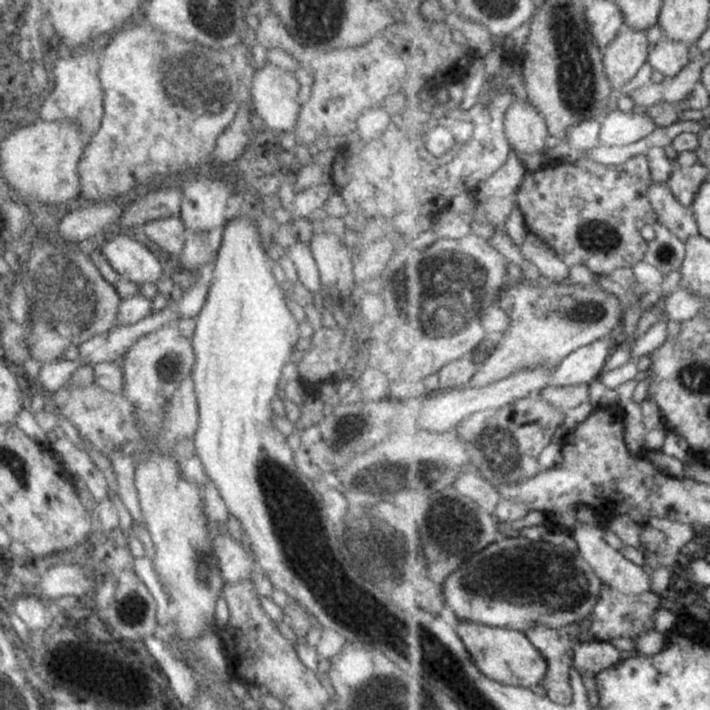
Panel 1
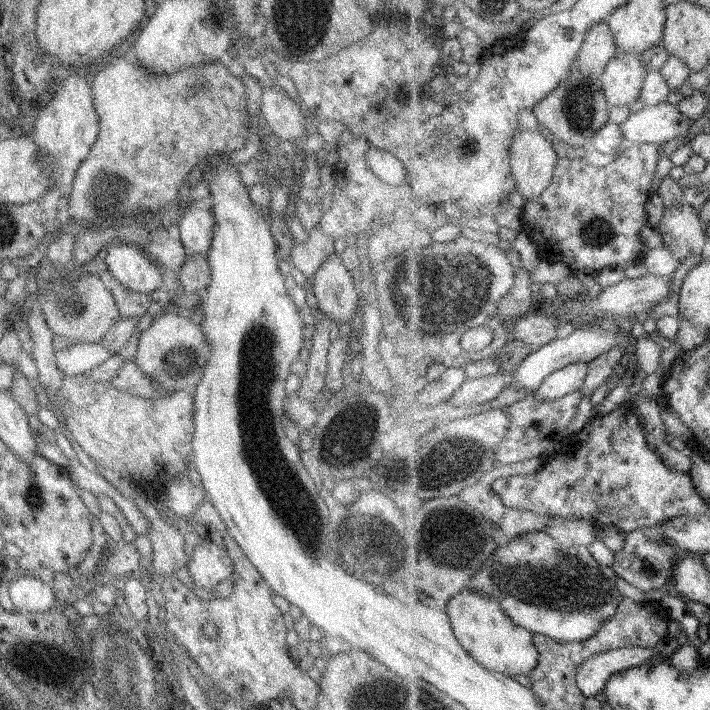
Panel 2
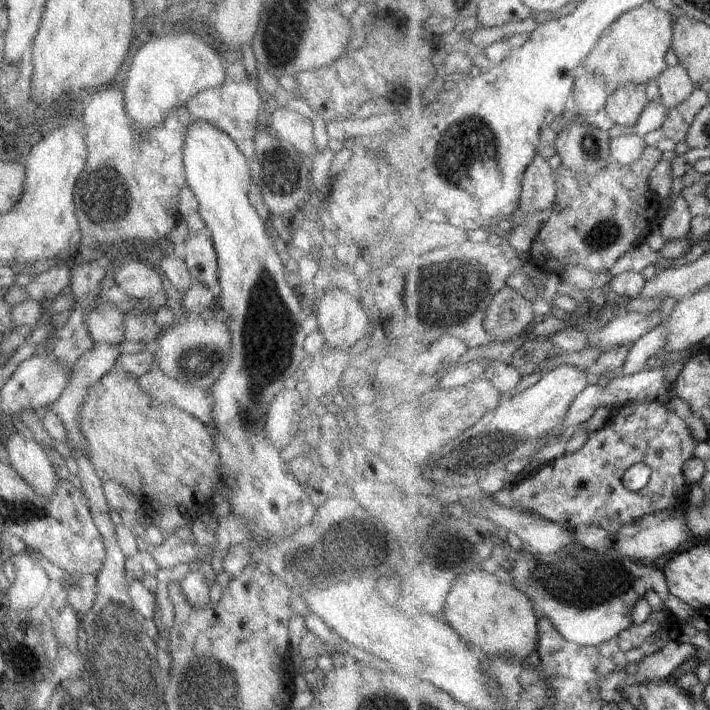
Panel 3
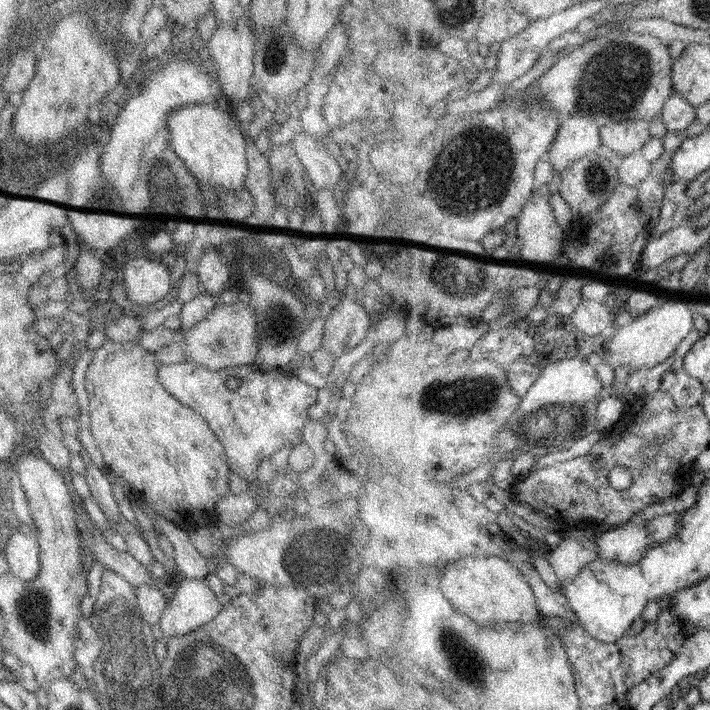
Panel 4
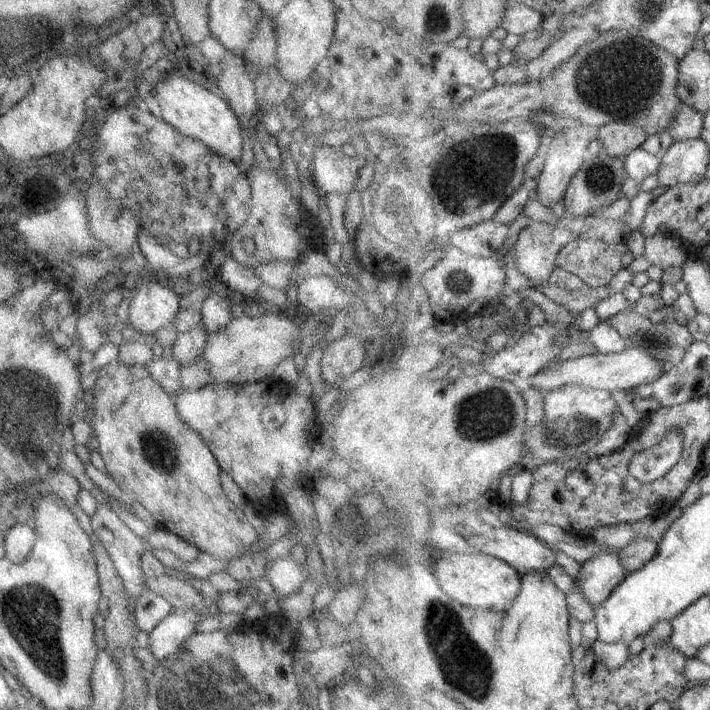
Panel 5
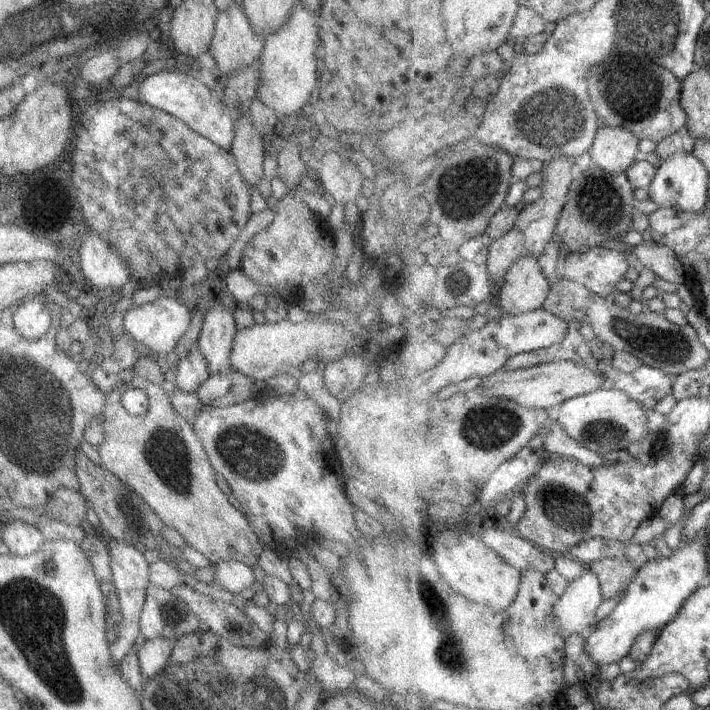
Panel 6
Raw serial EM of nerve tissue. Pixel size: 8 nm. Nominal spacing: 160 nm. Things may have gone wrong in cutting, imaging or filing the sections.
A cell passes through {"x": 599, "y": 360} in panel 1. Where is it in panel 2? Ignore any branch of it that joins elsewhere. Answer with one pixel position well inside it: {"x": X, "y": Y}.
{"x": 571, "y": 379}

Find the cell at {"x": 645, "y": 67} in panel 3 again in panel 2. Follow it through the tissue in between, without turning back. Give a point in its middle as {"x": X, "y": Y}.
{"x": 641, "y": 25}

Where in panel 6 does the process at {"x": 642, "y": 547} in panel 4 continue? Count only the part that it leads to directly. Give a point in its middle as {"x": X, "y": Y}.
{"x": 577, "y": 610}

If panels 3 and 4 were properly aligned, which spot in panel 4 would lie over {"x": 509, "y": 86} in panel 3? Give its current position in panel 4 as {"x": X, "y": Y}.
{"x": 508, "y": 95}

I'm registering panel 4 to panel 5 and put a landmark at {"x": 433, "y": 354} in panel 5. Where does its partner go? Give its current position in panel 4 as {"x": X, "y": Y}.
{"x": 435, "y": 343}

